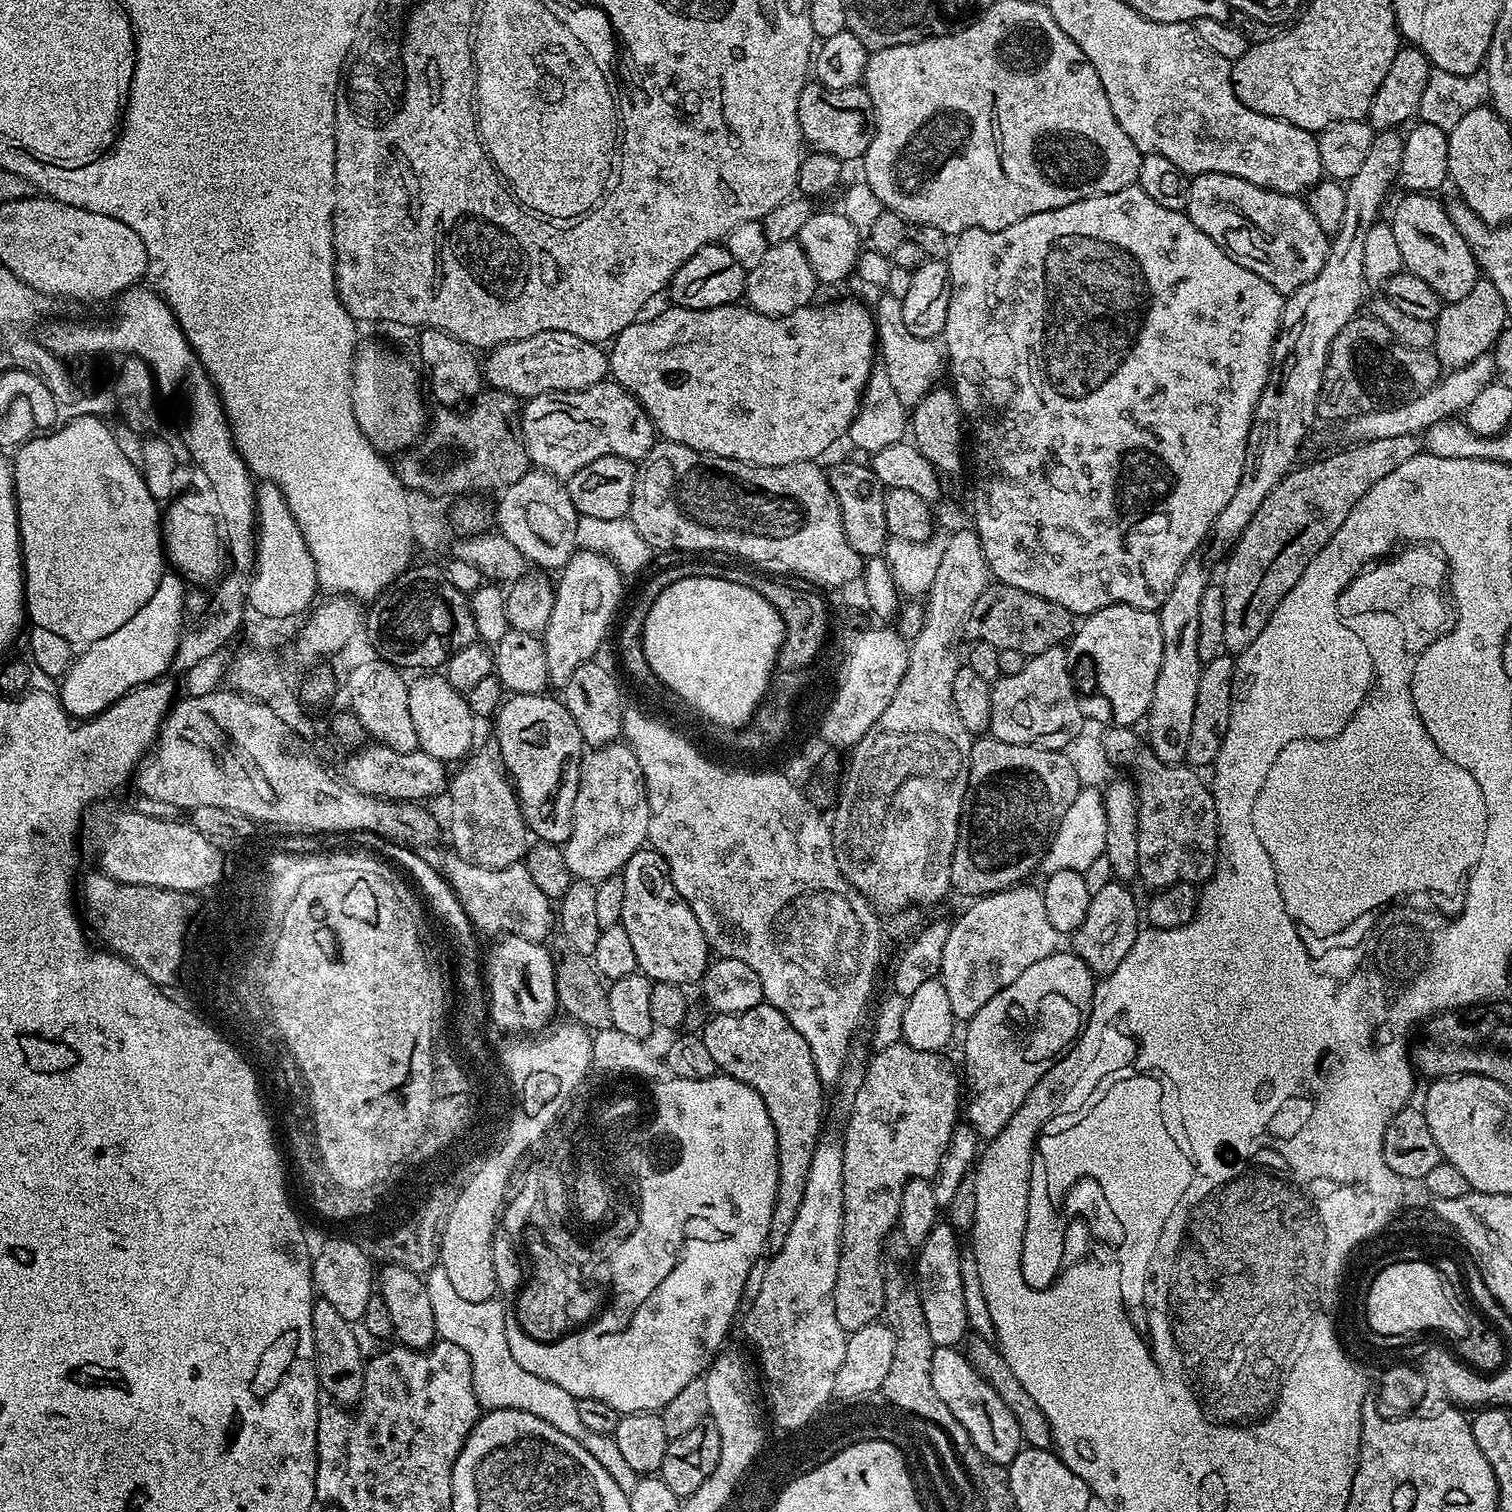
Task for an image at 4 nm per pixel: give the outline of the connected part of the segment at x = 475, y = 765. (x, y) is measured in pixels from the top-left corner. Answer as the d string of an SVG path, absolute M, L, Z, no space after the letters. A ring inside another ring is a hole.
M488 742L481 746L480 752L479 748L473 751L460 766L446 789L446 796L452 799L452 817L448 824L446 820L446 832L452 835L451 851L470 864L487 868L521 863L528 855L530 833L516 789L500 759L500 748Z

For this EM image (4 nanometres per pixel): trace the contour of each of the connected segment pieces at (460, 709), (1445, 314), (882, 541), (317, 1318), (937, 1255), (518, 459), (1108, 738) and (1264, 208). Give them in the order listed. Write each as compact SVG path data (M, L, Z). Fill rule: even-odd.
M420 674L408 685L410 719L418 730L419 751L445 762L459 761L473 751L472 723L474 717L468 709L467 699L454 688L444 674Z
M1480 278L1466 298L1445 303L1434 323L1436 336L1432 340L1432 348L1436 359L1448 370L1464 368L1474 362L1474 358L1487 356L1493 351L1496 340L1506 328L1504 303L1494 282Z
M856 460L838 462L827 469L828 481L838 498L838 506L842 510L842 530L846 534L846 542L854 546L861 558L881 555L889 542L886 512L884 506L883 484L872 472L867 463L860 464Z
M317 1299L312 1305L312 1337L314 1338L314 1358L316 1359L316 1384L321 1393L325 1397L329 1396L329 1401L335 1402L340 1406L355 1406L360 1403L360 1396L364 1392L364 1365L366 1358L361 1350L358 1350L357 1339L354 1338L354 1330L352 1329L353 1321L342 1318L342 1314L338 1314L338 1310L334 1310L334 1306L330 1306L330 1302L322 1299Z
M938 1222L914 1256L914 1280L920 1289L922 1314L926 1314L926 1326L937 1348L955 1348L961 1343L959 1340L963 1341L970 1332L966 1322L966 1301L962 1298L962 1245L956 1239L958 1233L951 1224Z
M484 390L463 410L437 407L426 428L428 437L420 448L421 456L401 458L400 466L398 464L400 481L409 489L419 485L420 489L432 488L434 493L462 488L469 493L476 489L484 492L487 488L509 488L530 471L528 451L518 431L516 404L506 392Z
M1112 726L1108 733L1103 733L1102 752L1108 755L1110 763L1132 768L1130 776L1136 785L1139 879L1144 879L1148 890L1175 884L1203 885L1216 868L1218 837L1213 791L1197 769L1184 764L1163 764L1134 733L1132 728Z
M1204 172L1190 180L1186 209L1190 222L1230 254L1234 262L1266 278L1274 290L1287 294L1306 286L1322 270L1328 257L1330 236L1323 232L1317 218L1299 195L1272 192L1230 174Z

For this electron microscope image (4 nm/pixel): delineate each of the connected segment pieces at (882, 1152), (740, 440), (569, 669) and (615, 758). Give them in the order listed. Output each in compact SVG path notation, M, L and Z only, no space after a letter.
M901 1042L894 1046L886 1046L875 1053L876 1057L868 1064L864 1072L864 1081L852 1100L852 1113L848 1116L848 1125L842 1131L844 1142L844 1158L842 1164L842 1182L844 1183L844 1217L842 1218L842 1234L840 1235L840 1261L838 1262L838 1278L834 1286L834 1314L838 1314L838 1326L851 1334L867 1324L875 1324L881 1319L884 1310L884 1279L882 1278L884 1246L886 1241L893 1235L900 1218L900 1207L902 1206L902 1194L904 1188L911 1180L931 1181L940 1169L942 1158L950 1146L950 1138L954 1134L958 1121L962 1116L962 1096L960 1100L961 1077L952 1069L952 1064L946 1055L926 1050L916 1050L914 1047Z
M836 300L833 304L818 304L799 308L785 316L767 316L740 302L719 304L713 308L668 306L665 312L660 312L649 320L641 319L626 326L615 336L608 352L608 371L611 379L621 384L643 406L645 414L652 420L652 427L665 440L673 440L699 452L734 458L738 462L754 466L786 466L799 460L816 460L828 450L832 442L847 433L859 410L868 379L874 371L872 359L876 360L878 356L876 322L869 305L859 304L856 300Z
M577 550L564 567L559 569L557 579L554 584L556 597L554 598L554 606L550 614L550 622L544 627L542 639L544 649L546 650L546 666L548 667L548 678L553 685L563 686L570 678L570 674L574 674L574 670L578 670L578 666L582 666L585 662L593 659L600 648L600 643L608 636L608 627L617 619L616 611L620 608L620 599L624 596L624 584L622 575L619 570L605 557L602 553L587 550Z
M627 743L607 744L604 748L587 751L580 763L578 792L574 800L574 818L571 836L563 847L563 858L575 879L598 884L604 881L604 872L617 875L626 861L645 847L650 826L650 806L644 789L644 775Z

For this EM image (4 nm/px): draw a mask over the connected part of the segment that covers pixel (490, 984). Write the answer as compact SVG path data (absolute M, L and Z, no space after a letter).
M501 935L493 944L496 945L489 952L487 949L482 964L486 973L491 1023L497 1024L504 1032L512 1032L508 1034L543 1033L553 1023L552 1015L558 1012L553 953L549 949L547 952L541 941L521 936Z

